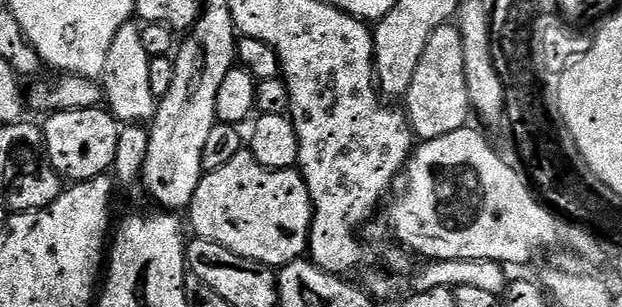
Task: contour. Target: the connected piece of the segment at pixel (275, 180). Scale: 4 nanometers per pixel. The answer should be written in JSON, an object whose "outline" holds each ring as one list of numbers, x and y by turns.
{"outline":[[248,149,240,151,238,157,226,161,222,169,205,173,200,179,190,208,192,227,199,238,214,241,238,253,238,257,264,263,273,269,285,267,287,263,293,263,307,252,308,238,312,232,313,212,312,197,299,170,271,171,266,169]]}

